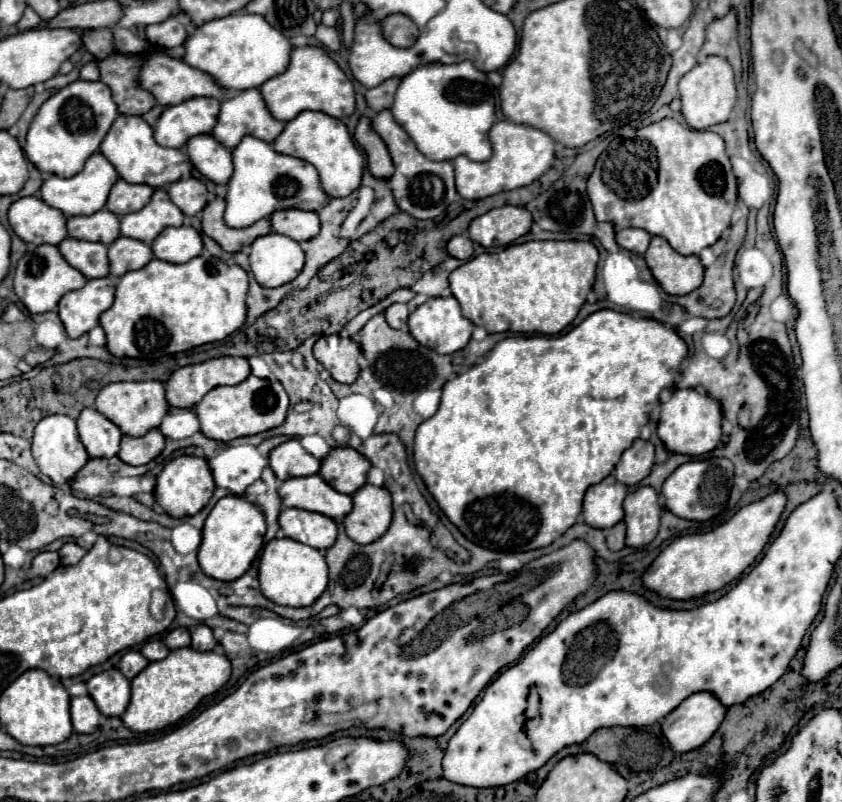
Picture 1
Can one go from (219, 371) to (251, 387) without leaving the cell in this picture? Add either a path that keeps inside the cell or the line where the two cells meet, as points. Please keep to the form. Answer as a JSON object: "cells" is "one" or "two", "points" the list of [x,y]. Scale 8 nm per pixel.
{"cells":"two","points":[[194,408],[210,390],[218,386],[235,386],[251,375]]}

